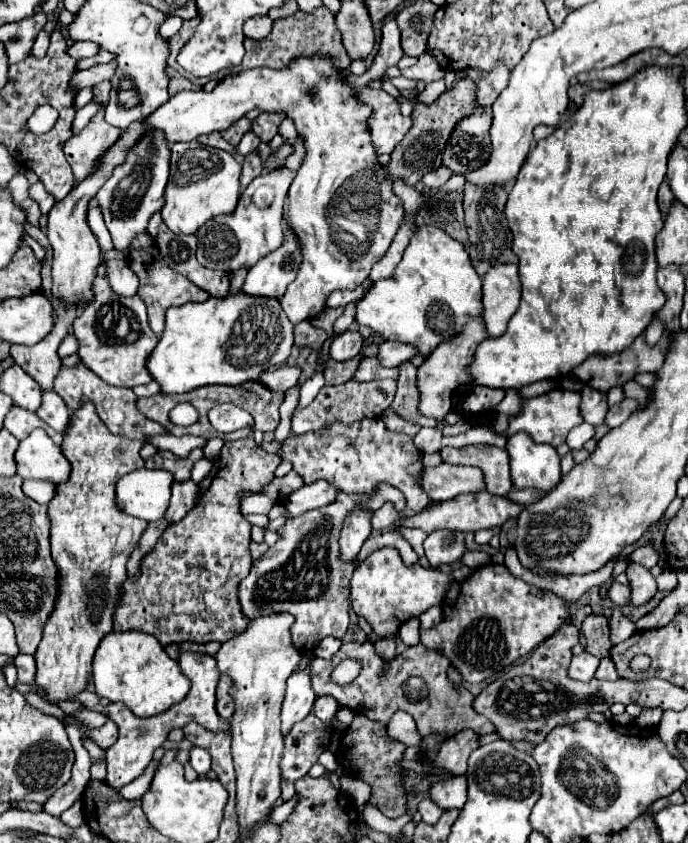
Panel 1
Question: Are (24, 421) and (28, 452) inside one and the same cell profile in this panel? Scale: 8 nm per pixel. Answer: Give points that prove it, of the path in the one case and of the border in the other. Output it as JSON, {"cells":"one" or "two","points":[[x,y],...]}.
{"cells":"two","points":[[20,442],[23,439],[26,439],[35,429],[41,428],[47,432],[47,435],[49,435],[49,437],[57,445],[61,446]]}

